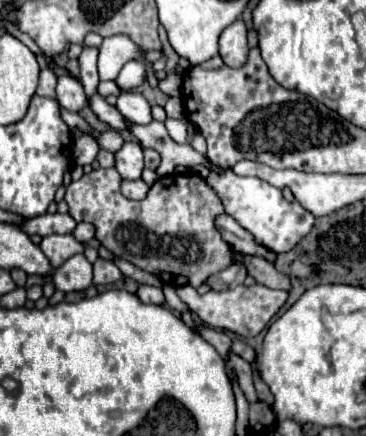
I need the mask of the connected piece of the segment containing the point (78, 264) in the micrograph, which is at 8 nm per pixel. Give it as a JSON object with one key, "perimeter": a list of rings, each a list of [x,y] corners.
{"perimeter":[[[84,254],[72,256],[54,270],[54,286],[62,292],[78,292],[86,290],[92,284],[92,264],[84,258]]]}

